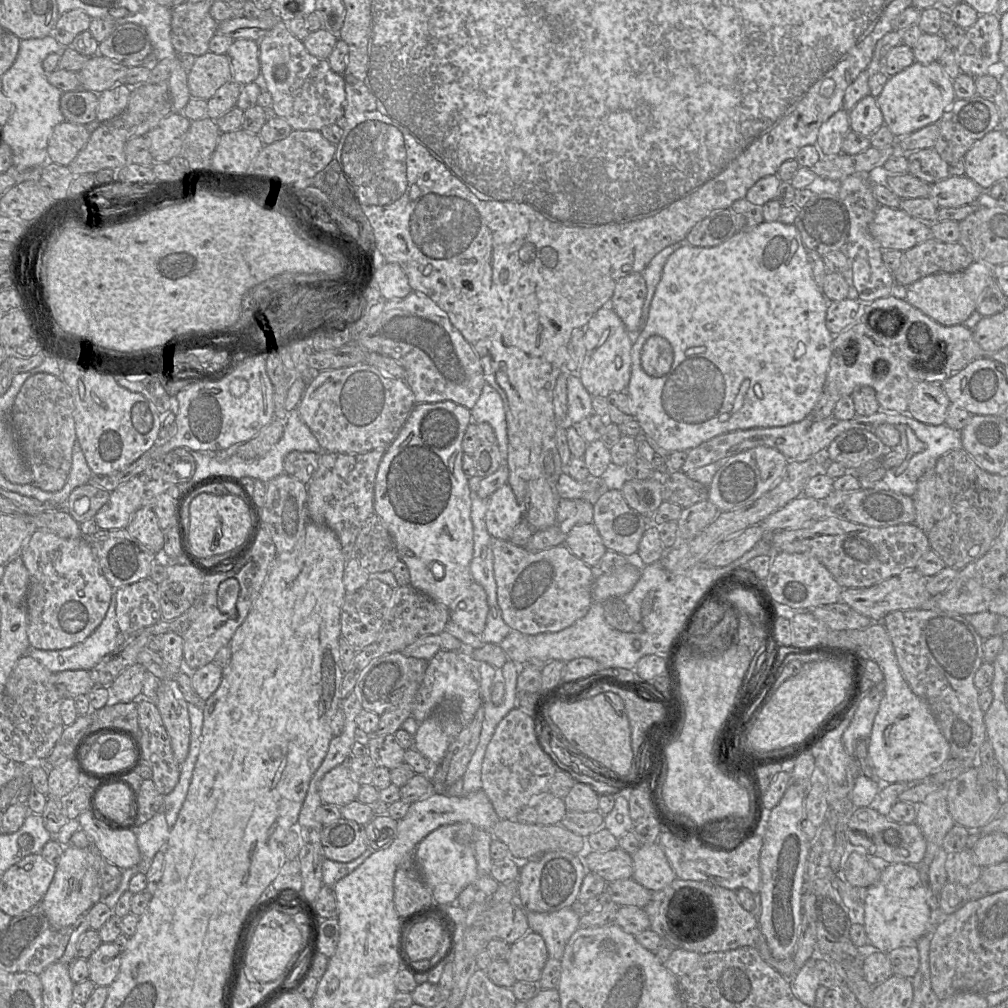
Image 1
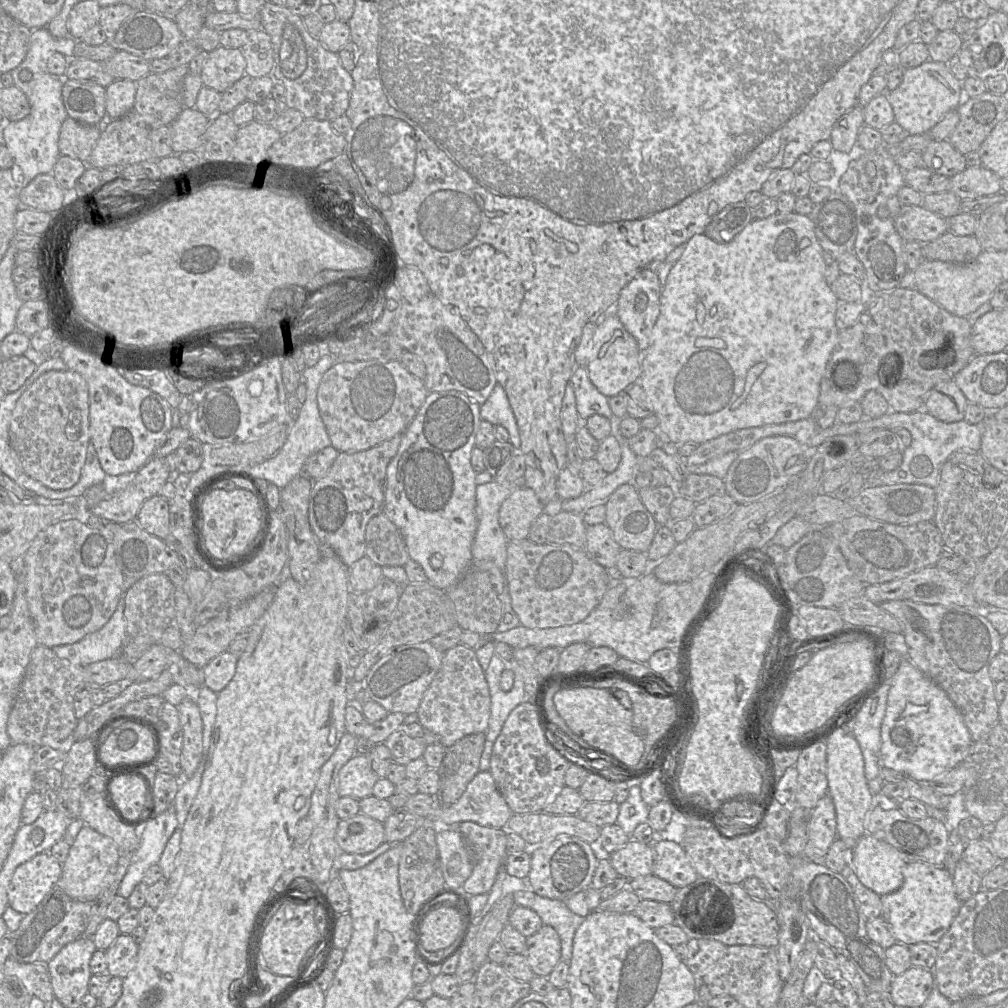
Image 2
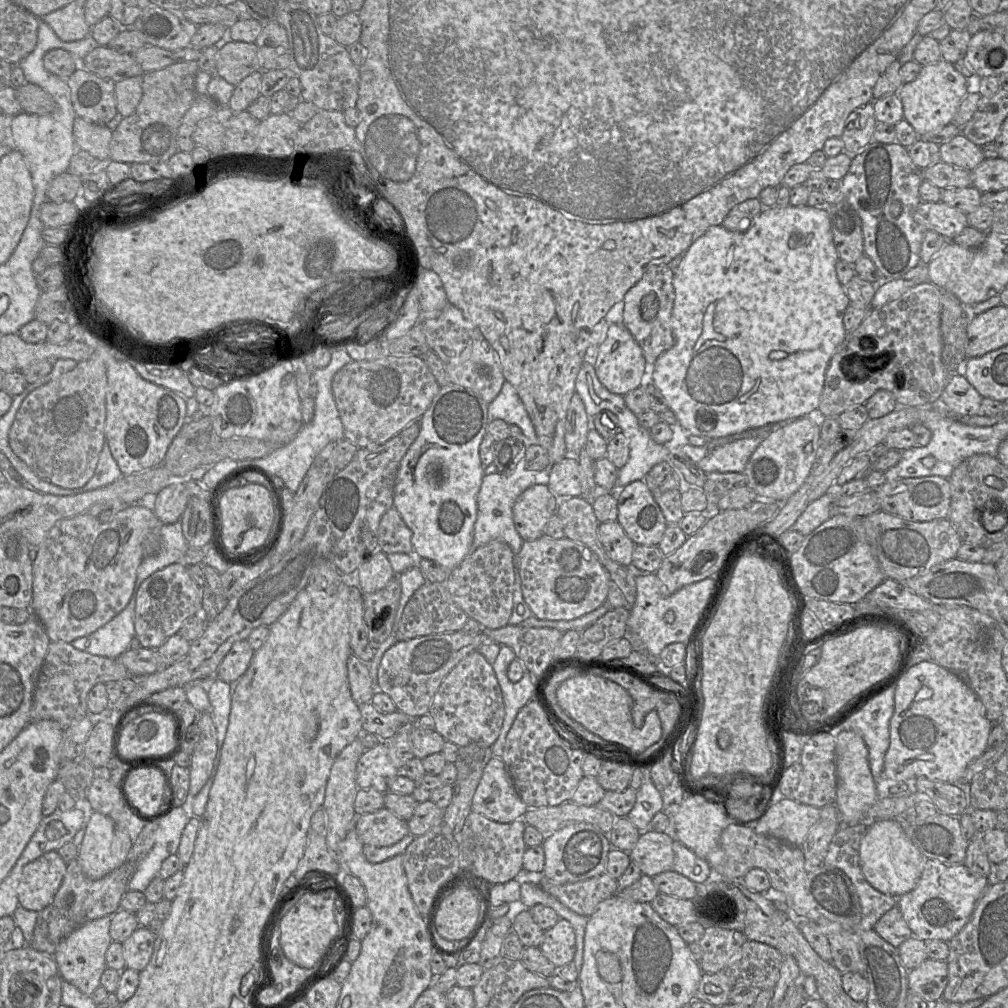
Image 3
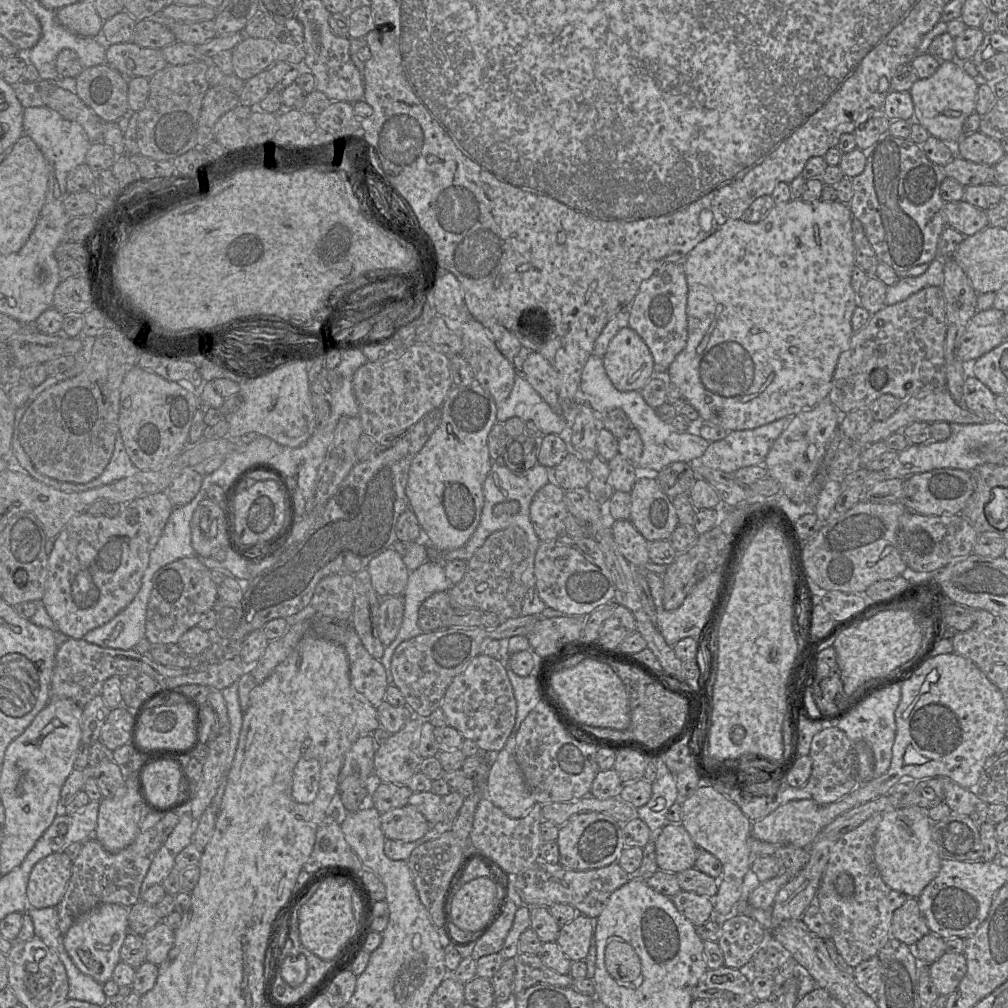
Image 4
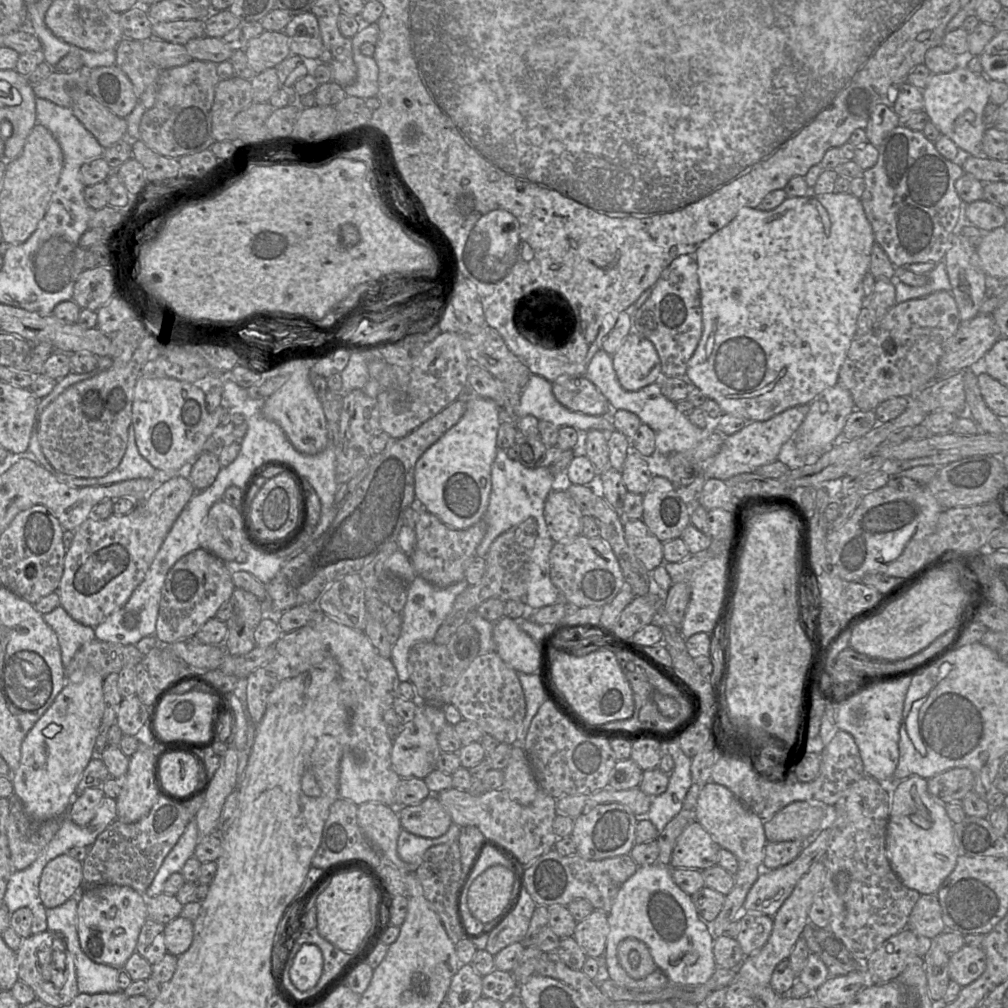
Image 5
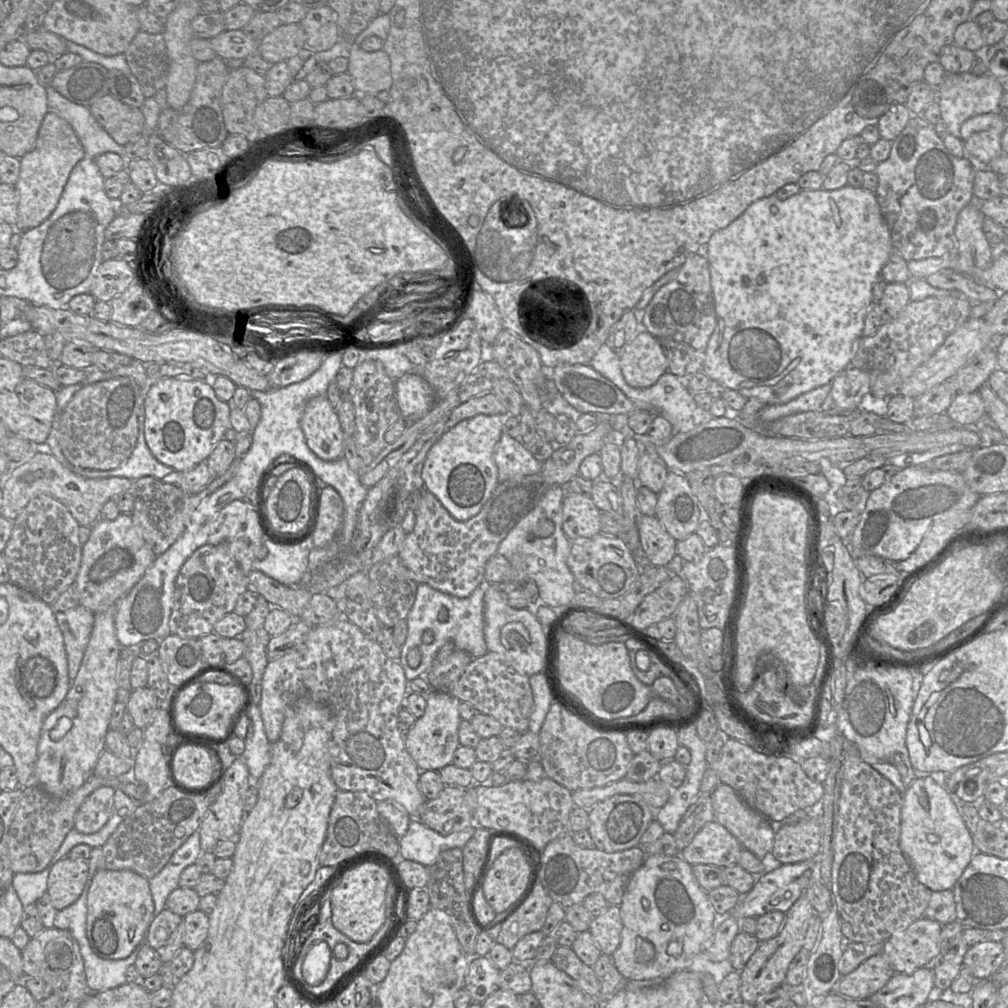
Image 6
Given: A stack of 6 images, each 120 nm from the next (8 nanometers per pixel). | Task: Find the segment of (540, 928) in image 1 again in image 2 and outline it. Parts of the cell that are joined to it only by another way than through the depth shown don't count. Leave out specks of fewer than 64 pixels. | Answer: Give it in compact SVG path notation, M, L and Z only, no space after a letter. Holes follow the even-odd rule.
M532 890L515 892L512 897L514 906L533 910L541 918L543 925L555 929L561 942L561 961L569 963L574 935L584 918L571 912L563 901L539 896Z

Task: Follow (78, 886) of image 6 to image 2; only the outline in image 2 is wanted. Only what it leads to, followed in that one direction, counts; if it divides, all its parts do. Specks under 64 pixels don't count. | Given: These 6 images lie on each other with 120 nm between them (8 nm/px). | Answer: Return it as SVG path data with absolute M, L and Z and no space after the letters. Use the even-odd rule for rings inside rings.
M42 852L19 865L8 888L8 904L25 915L37 905L57 884L62 874L60 864L49 852Z

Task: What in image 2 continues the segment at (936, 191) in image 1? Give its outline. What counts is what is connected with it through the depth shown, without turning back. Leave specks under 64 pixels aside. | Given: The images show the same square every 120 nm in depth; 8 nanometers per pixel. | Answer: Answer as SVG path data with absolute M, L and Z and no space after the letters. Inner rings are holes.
M982 165L967 167L950 178L950 188L962 201L1001 192L1001 178Z

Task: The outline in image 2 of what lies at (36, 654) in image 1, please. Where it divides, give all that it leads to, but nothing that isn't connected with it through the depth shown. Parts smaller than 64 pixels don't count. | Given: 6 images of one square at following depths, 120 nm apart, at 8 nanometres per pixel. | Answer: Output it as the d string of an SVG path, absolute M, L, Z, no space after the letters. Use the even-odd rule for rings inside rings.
M125 577L117 607L110 619L97 631L81 640L52 647L54 653L74 664L88 666L116 656L127 640L126 620L124 617L127 590L138 579Z

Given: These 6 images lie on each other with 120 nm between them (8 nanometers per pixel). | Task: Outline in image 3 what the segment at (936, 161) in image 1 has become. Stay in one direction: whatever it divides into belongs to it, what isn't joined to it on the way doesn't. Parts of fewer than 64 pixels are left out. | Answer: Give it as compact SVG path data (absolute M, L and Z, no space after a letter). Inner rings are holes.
M962 134L939 145L939 149L942 162L968 171L975 169L985 159L981 147L972 143Z

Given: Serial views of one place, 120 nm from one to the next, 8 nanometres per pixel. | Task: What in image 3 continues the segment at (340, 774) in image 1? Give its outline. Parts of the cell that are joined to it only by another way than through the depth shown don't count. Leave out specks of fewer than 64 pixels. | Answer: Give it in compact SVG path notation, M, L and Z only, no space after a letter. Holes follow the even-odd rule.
M387 741L366 749L356 767L356 784L359 789L375 788L388 792L388 783L397 776L400 767L393 764Z

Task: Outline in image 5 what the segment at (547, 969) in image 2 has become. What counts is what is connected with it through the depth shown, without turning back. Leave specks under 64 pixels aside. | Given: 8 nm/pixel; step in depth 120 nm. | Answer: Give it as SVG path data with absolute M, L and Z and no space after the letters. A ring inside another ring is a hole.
M595 910L577 923L572 937L587 957L598 958L605 954L609 932L608 913Z

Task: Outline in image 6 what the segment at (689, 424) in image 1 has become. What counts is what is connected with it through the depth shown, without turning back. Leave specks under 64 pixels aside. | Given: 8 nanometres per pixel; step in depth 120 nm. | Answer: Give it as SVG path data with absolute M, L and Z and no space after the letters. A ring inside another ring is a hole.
M846 185L836 190L800 190L784 200L770 195L755 201L732 223L715 232L702 252L709 263L717 325L709 339L701 371L726 389L738 391L747 399L757 398L768 404L784 404L831 383L851 364L856 346L863 337L865 317L873 303L873 286L881 277L881 270L892 250L890 232L876 194L863 187Z

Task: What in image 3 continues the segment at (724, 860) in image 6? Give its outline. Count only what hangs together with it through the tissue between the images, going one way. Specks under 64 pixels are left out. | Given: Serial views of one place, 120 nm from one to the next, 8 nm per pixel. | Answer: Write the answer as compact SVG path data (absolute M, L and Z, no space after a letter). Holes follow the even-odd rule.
M647 831L641 834L635 847L629 852L631 862L641 870L642 875L654 877L666 871L672 871L674 865L674 839L664 832Z

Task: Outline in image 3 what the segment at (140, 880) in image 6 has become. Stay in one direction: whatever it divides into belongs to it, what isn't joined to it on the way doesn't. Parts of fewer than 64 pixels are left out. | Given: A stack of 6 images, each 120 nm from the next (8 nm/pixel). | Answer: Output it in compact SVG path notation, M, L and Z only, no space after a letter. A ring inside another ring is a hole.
M107 915L83 924L60 942L53 955L63 980L88 996L100 986L101 975L107 968L105 954L113 942L110 923L111 916Z

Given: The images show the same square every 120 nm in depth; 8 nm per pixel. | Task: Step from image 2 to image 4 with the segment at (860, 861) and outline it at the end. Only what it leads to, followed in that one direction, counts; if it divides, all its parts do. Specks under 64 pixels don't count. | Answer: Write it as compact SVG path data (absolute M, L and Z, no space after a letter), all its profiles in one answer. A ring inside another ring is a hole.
M906 807L883 813L874 836L874 862L887 886L909 897L918 898L937 876L941 860L931 836L928 809Z

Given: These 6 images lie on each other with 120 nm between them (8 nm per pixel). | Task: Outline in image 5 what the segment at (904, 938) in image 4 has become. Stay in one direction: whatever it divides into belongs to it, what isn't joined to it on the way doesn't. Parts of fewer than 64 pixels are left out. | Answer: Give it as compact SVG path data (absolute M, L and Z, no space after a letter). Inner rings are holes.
M936 894L921 895L915 903L907 927L918 936L932 939L946 930Z

